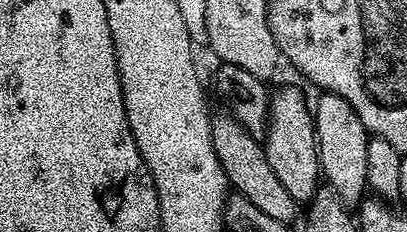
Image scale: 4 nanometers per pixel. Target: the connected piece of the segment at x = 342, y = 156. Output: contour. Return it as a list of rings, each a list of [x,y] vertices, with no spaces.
[[[332,93],[318,94],[317,107],[312,112],[313,126],[317,133],[317,158],[323,177],[329,181],[328,186],[333,194],[340,197],[346,205],[357,205],[362,202],[367,189],[367,147],[370,134],[363,121],[351,109],[346,99]]]

